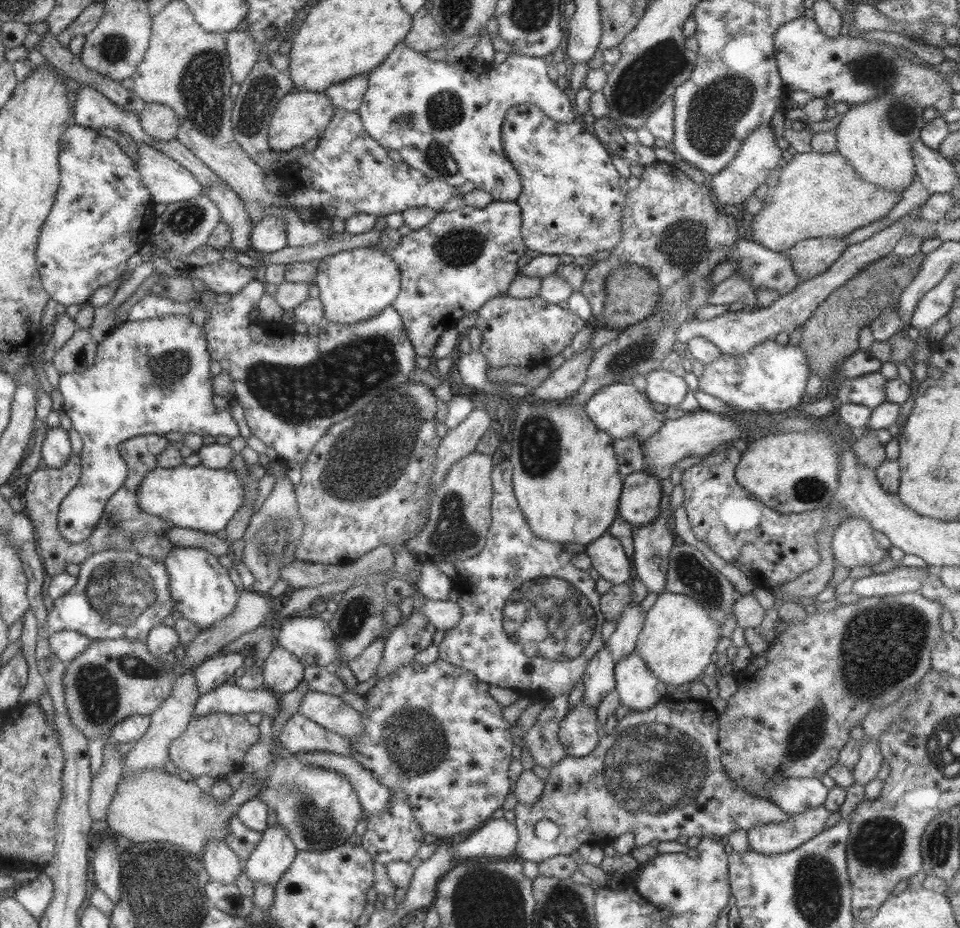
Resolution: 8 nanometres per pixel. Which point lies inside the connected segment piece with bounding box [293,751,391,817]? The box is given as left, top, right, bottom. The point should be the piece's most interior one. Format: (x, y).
(373, 797)

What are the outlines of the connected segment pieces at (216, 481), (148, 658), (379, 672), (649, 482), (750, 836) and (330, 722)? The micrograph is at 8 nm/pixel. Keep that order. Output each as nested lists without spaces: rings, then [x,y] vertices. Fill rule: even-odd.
[[[184,463],[174,468],[157,467],[139,483],[136,490],[136,503],[141,512],[158,516],[171,524],[191,530],[218,534],[224,530],[226,522],[235,514],[242,503],[244,488],[235,477],[235,473],[220,469],[198,466],[186,466]]]
[[[127,639],[89,641],[75,658],[65,662],[62,685],[69,720],[73,728],[76,728],[87,740],[109,736],[109,730],[120,720],[133,715],[150,715],[169,696],[176,676],[168,665],[160,662],[148,651],[146,643]]]
[[[412,612],[404,621],[390,628],[374,674],[381,679],[411,662],[414,654],[432,644],[431,636],[435,630],[419,612]]]
[[[645,471],[633,472],[623,478],[617,516],[633,527],[646,525],[657,518],[663,496],[661,481]]]
[[[819,805],[791,814],[787,822],[753,826],[746,832],[749,849],[765,856],[791,852],[821,833],[829,815],[823,805]]]
[[[308,690],[300,700],[297,713],[348,741],[364,732],[360,712],[333,694]]]

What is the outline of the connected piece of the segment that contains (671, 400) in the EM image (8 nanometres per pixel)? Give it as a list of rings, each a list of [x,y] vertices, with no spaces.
[[[667,370],[650,371],[644,378],[646,386],[642,392],[651,403],[678,408],[688,392],[684,380]]]

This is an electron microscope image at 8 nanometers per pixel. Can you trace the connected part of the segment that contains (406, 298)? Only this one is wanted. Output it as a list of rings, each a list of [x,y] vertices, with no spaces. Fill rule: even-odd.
[[[492,200],[489,204],[483,206],[483,208],[475,208],[472,206],[464,205],[462,208],[453,210],[450,212],[436,211],[435,216],[425,226],[419,228],[419,230],[410,231],[409,234],[399,239],[399,242],[392,248],[380,248],[380,243],[371,244],[372,248],[382,249],[387,256],[391,257],[391,260],[397,265],[400,272],[400,289],[396,299],[390,304],[391,308],[394,308],[395,312],[399,313],[401,323],[403,323],[403,331],[407,332],[407,341],[413,346],[415,355],[419,357],[431,357],[433,355],[433,349],[437,344],[437,340],[447,329],[454,328],[457,322],[462,316],[465,316],[467,312],[477,311],[487,300],[495,298],[495,296],[507,295],[507,289],[509,283],[518,274],[517,258],[524,254],[511,254],[511,230],[519,228],[520,208],[515,201],[499,201]]]

